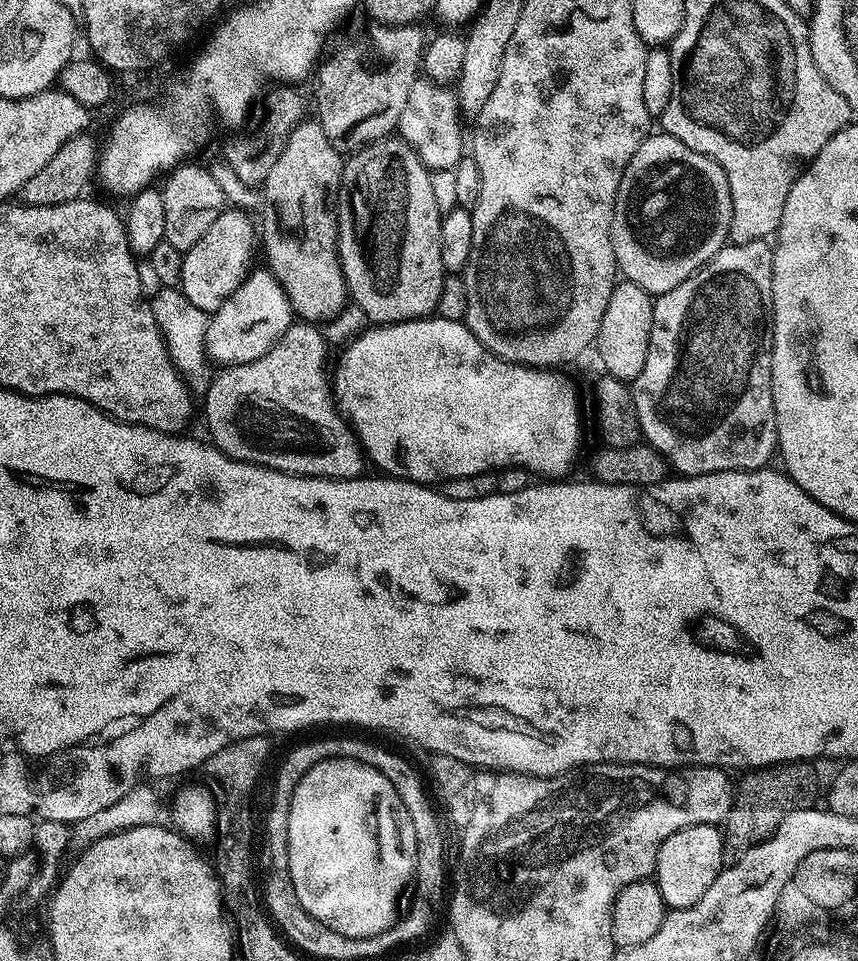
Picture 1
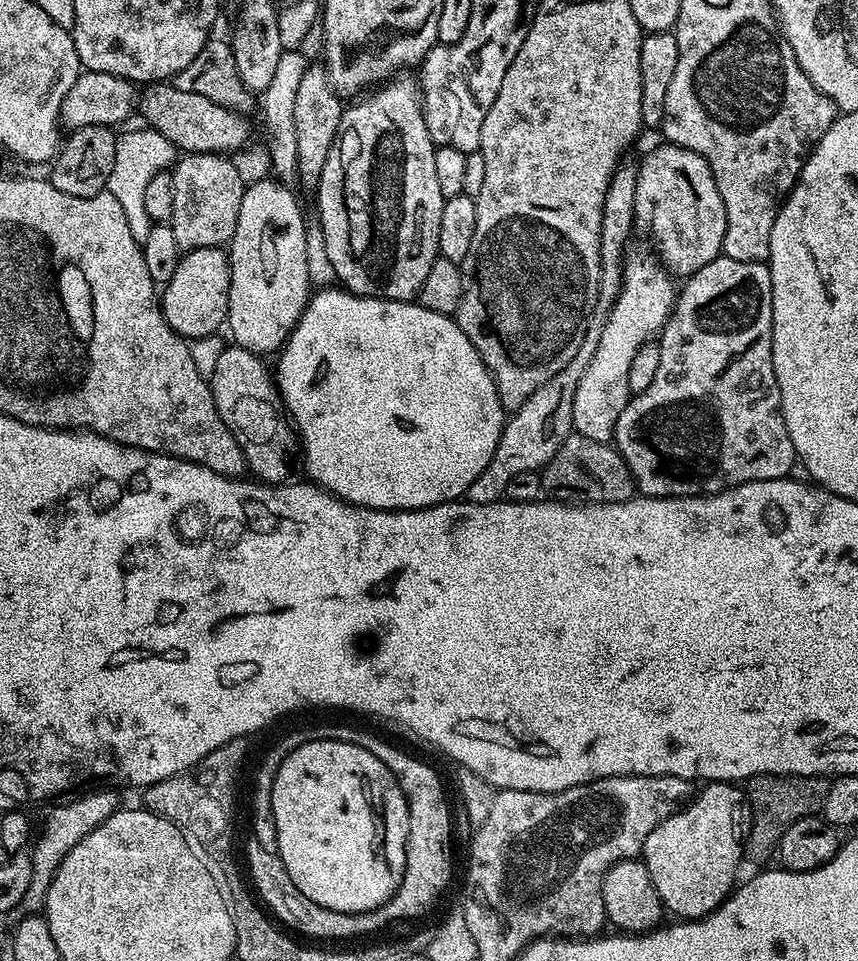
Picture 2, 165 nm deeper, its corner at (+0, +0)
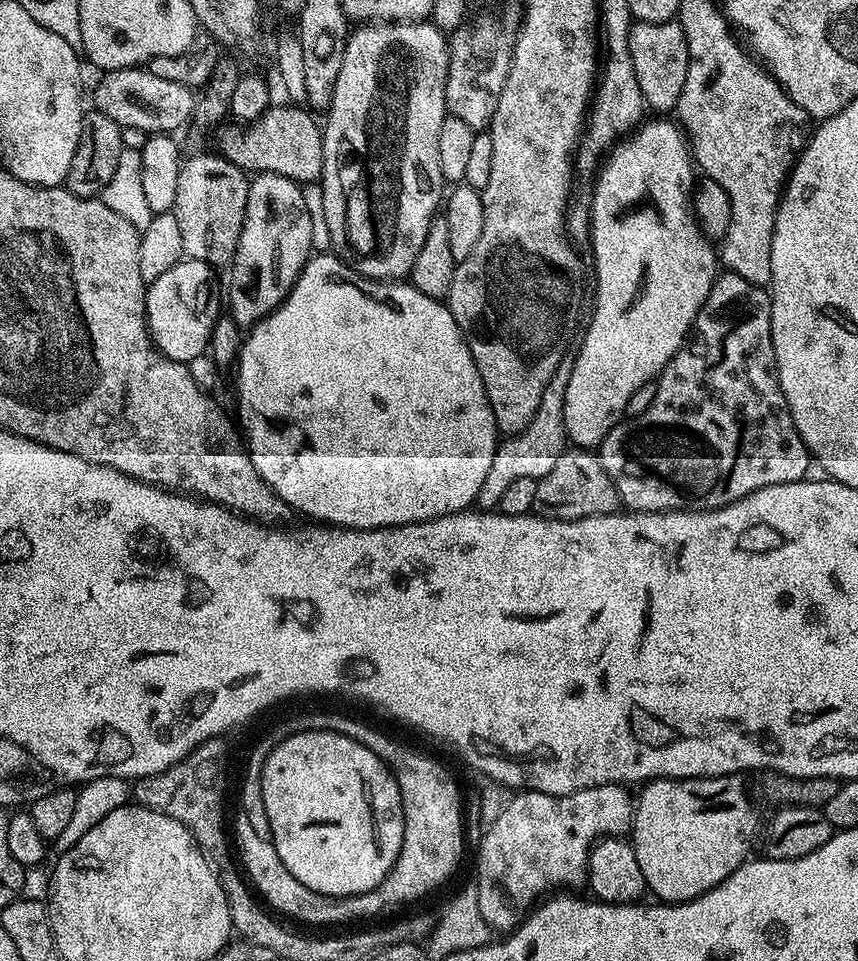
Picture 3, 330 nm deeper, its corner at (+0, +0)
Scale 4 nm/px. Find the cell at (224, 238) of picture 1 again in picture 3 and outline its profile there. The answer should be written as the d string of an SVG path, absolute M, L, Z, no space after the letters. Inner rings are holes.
M185 258L147 285L148 331L163 356L187 362L205 355L214 326L222 315L222 284L220 288L216 272L217 269L204 260Z

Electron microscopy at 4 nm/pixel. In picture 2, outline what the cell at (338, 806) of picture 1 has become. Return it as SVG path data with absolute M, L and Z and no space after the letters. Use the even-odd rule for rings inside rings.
M307 740L278 766L272 787L276 850L288 880L318 906L339 912L369 912L385 904L404 881L408 803L392 773L370 750L345 740Z

